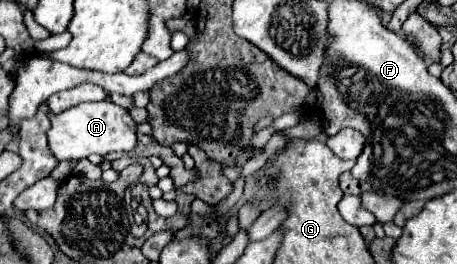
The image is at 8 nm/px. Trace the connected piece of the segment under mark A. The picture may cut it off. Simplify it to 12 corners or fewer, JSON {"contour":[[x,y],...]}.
{"contour":[[110,99],[50,113],[58,161],[128,153],[136,123]]}

